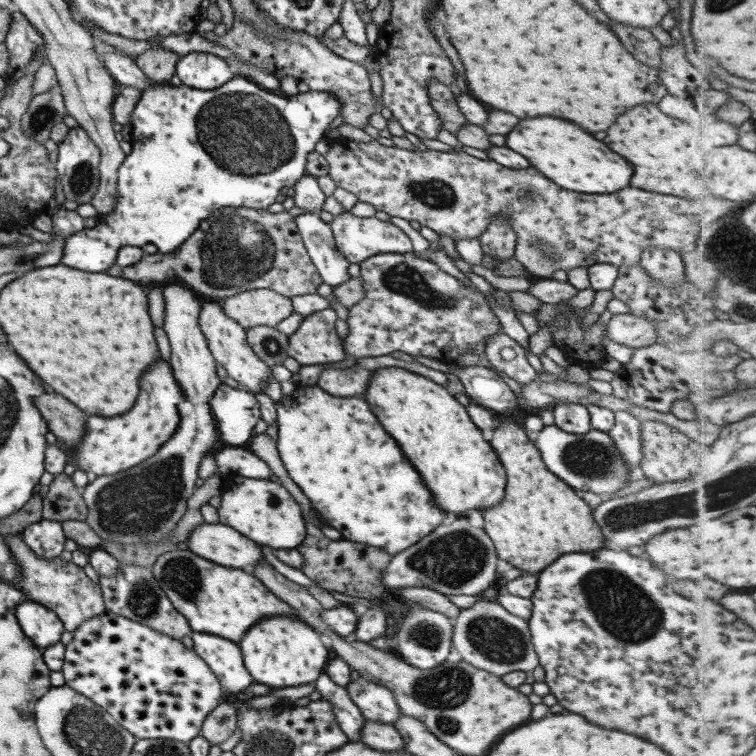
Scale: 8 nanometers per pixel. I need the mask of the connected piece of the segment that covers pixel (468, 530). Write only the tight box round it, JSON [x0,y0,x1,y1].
[380,517,497,597]

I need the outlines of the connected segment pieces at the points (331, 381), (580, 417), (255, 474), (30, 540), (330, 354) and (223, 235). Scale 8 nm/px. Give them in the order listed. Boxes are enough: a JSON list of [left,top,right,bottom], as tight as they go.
[[316,366,371,396],[549,403,591,434],[214,446,271,479],[20,521,66,560],[288,306,346,366],[123,206,322,300]]

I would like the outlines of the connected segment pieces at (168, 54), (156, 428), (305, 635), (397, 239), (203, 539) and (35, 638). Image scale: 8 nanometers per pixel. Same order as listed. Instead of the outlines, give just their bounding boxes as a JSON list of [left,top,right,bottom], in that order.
[[134,46,180,84],[70,360,183,478],[239,616,327,689],[328,211,413,264],[185,522,261,568],[15,600,64,650]]

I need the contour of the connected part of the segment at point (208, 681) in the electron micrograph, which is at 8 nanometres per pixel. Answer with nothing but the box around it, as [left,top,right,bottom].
[60,613,222,744]

